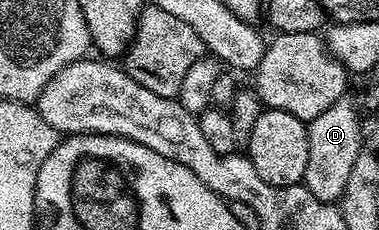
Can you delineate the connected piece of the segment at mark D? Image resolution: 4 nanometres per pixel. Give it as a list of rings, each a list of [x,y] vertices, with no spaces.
[[[340,98],[331,108],[308,123],[308,160],[302,181],[308,191],[321,202],[333,204],[340,201],[363,145],[361,120],[351,98]]]

